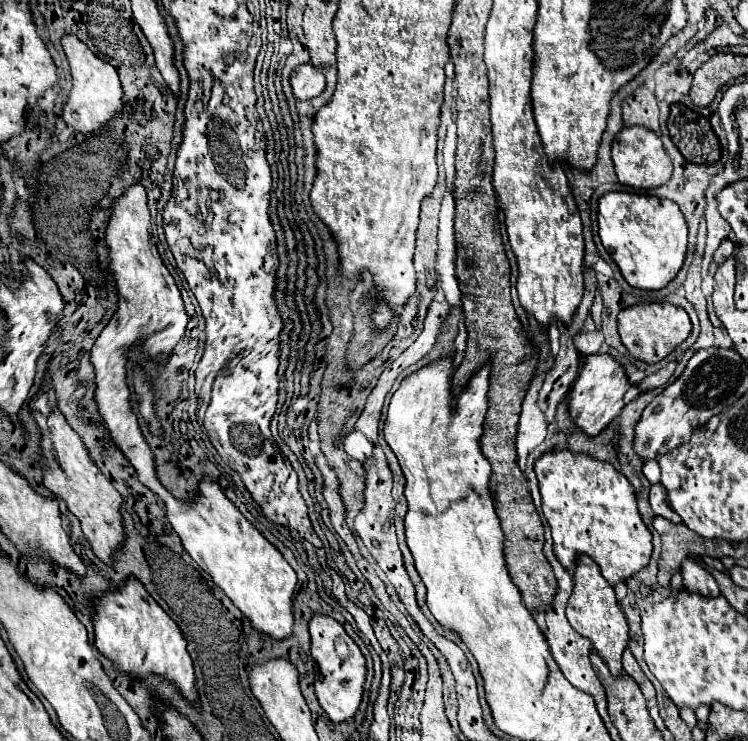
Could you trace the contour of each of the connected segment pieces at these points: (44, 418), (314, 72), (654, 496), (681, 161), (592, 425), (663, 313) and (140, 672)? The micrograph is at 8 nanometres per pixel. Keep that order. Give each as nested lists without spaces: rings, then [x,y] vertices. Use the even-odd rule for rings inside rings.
[[[50,393],[48,405],[52,413],[42,415],[40,411],[32,409],[34,419],[42,431],[42,467],[44,467],[44,487],[48,487],[58,499],[66,503],[66,507],[80,519],[84,537],[90,543],[94,555],[112,567],[112,555],[124,543],[124,523],[120,515],[122,497],[114,489],[114,485],[104,477],[104,473],[96,467],[90,459],[86,445],[82,443],[80,435],[72,431],[60,411],[54,409],[56,395]]]
[[[312,63],[298,65],[292,71],[290,83],[292,83],[292,89],[294,89],[296,99],[300,99],[300,101],[318,97],[324,91],[324,87],[326,87],[324,73],[320,69],[316,69]]]
[[[660,483],[652,485],[652,489],[650,489],[650,507],[652,507],[652,511],[656,515],[660,515],[664,519],[670,519],[672,523],[682,523],[680,517],[666,505],[666,501],[664,501],[664,487],[660,487]]]
[[[660,127],[660,129],[662,129],[660,139],[662,139],[662,143],[664,143],[666,153],[670,155],[670,159],[672,159],[672,163],[674,163],[674,173],[672,173],[672,177],[670,177],[670,181],[668,181],[666,185],[652,189],[652,195],[658,195],[658,197],[666,197],[666,199],[676,201],[676,203],[680,205],[680,211],[684,213],[684,217],[686,217],[686,221],[688,221],[688,229],[690,229],[690,235],[688,235],[688,253],[686,253],[684,267],[682,267],[682,271],[680,271],[678,277],[676,277],[676,279],[682,281],[684,275],[686,275],[686,269],[688,269],[688,265],[690,265],[690,261],[692,261],[692,253],[694,253],[694,245],[696,245],[696,233],[698,233],[698,223],[700,223],[700,219],[702,219],[702,211],[704,211],[704,205],[706,205],[706,201],[704,201],[704,191],[708,189],[710,179],[712,179],[718,171],[716,171],[716,169],[688,169],[688,161],[682,157],[682,153],[680,153],[680,151],[676,149],[676,145],[670,141],[670,135],[666,135],[666,127]]]
[[[588,355],[584,359],[584,365],[578,373],[578,379],[574,381],[570,395],[568,395],[568,411],[572,421],[590,437],[596,437],[598,433],[602,433],[602,429],[620,415],[622,407],[624,407],[624,393],[628,391],[630,383],[628,377],[624,373],[624,369],[620,367],[620,363],[616,363],[610,355]]]
[[[646,303],[646,305],[632,305],[620,311],[618,315],[618,333],[624,343],[624,347],[630,351],[632,357],[644,361],[644,363],[658,363],[664,357],[668,357],[692,331],[690,317],[684,309],[674,305],[658,305],[658,303]]]
[[[130,577],[124,587],[94,601],[94,629],[96,649],[112,661],[118,673],[142,681],[150,675],[158,675],[170,681],[180,691],[186,703],[194,707],[200,705],[192,659],[186,651],[184,635],[180,627],[170,619],[170,615],[160,609],[160,605],[148,595],[138,579]]]

